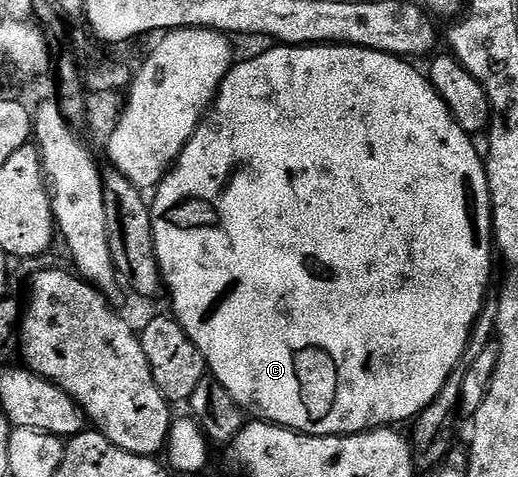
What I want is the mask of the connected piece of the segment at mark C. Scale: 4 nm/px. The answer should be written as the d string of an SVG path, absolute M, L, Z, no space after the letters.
M274 45L274 46L271 46L271 48L272 48L272 49L271 49L271 51L266 51L266 52L264 52L264 53L263 53L263 55L254 55L254 56L252 56L252 57L251 57L251 59L246 59L246 60L244 60L244 61L243 61L243 63L238 63L238 62L235 62L235 63L234 63L234 64L233 64L233 66L231 66L231 68L230 68L230 71L229 71L229 72L228 72L228 73L227 73L227 74L226 74L226 76L225 76L225 77L224 77L224 81L223 81L223 82L222 82L222 83L221 83L221 85L220 85L220 86L219 86L219 87L218 87L218 93L217 93L217 95L215 95L215 96L214 96L214 102L213 102L213 103L211 103L211 104L210 104L210 110L209 110L209 111L207 111L207 112L206 112L206 114L205 114L205 115L203 115L203 116L202 116L202 118L201 118L201 120L200 120L200 122L199 122L199 124L198 124L198 127L197 127L197 128L196 128L196 129L195 129L195 130L194 130L194 132L193 132L193 133L192 133L192 137L191 137L191 138L190 138L190 139L189 139L189 140L188 140L188 142L186 142L186 148L185 148L185 149L183 149L183 150L182 150L182 151L181 151L181 152L180 152L180 153L179 153L179 154L178 154L178 159L177 159L177 160L176 160L176 162L174 162L174 166L173 166L173 167L171 167L171 168L170 168L170 170L169 170L169 171L167 171L167 173L166 173L166 176L165 176L165 177L163 177L163 179L162 179L162 182L161 182L161 183L159 183L159 184L158 184L158 186L157 186L157 188L156 188L156 190L155 190L155 191L154 191L154 192L153 192L153 195L154 195L154 194L155 194L155 195L154 195L154 199L153 199L153 195L152 195L152 202L151 202L151 203L150 203L150 220L151 220L151 221L152 221L152 237L153 237L153 238L154 238L154 256L156 256L156 257L157 257L157 259L158 259L158 268L159 268L159 269L160 269L160 273L161 273L161 274L162 274L162 281L163 281L163 284L164 284L164 287L165 287L165 290L166 290L166 291L167 291L167 292L168 292L168 291L169 291L169 290L170 290L170 299L171 299L171 301L172 301L172 302L174 302L174 310L172 310L172 315L173 315L173 317L174 317L174 318L175 318L175 319L177 319L177 320L178 320L178 323L179 323L179 325L180 325L180 326L182 326L182 327L183 327L183 331L184 331L184 333L186 333L186 334L187 334L187 336L188 336L188 338L190 338L190 339L191 339L191 341L192 341L192 345L196 345L196 347L197 347L197 348L198 348L198 350L199 350L199 351L200 351L200 353L202 353L202 354L203 354L203 357L204 357L204 361L205 361L205 362L206 362L206 370L207 370L207 372L209 372L209 374L210 374L210 375L211 375L211 376L212 376L212 378L213 378L213 379L215 379L215 380L216 380L216 381L220 381L220 385L224 385L224 389L228 389L228 393L229 393L229 394L230 394L230 395L231 395L231 396L232 396L232 398L234 398L234 400L236 400L236 401L237 401L237 402L238 402L238 405L239 405L239 407L241 407L241 408L243 408L243 409L245 409L245 410L246 410L246 411L247 411L247 412L250 412L250 411L255 411L255 413L256 413L256 414L258 414L258 415L255 415L255 416L258 416L258 417L261 417L261 418L262 418L262 419L263 419L263 420L265 420L265 422L268 422L268 423L276 423L276 424L278 424L278 426L279 426L279 427L288 427L288 428L290 428L290 430L292 430L292 431L301 431L301 432L302 432L302 434L304 434L304 435L359 435L359 433L361 433L361 431L372 431L372 430L375 430L375 429L386 429L386 428L389 428L389 427L390 427L390 426L391 426L391 425L398 425L398 424L394 424L394 423L402 423L402 422L404 422L404 421L405 421L405 419L407 419L407 421L413 421L413 420L415 420L415 419L416 419L416 418L417 418L417 416L418 416L418 415L419 415L419 414L420 414L420 413L421 413L421 411L422 411L422 410L424 410L424 409L425 409L425 407L426 407L426 406L428 406L428 405L429 405L429 403L430 403L430 402L431 402L431 401L433 401L433 399L434 399L434 398L436 398L436 396L437 396L437 395L438 395L438 394L439 394L439 393L440 393L440 391L441 391L441 390L442 390L442 389L443 389L443 388L444 388L444 383L445 383L445 381L447 381L447 379L448 379L448 375L449 375L449 373L451 373L451 371L452 371L452 369L455 369L455 368L456 368L456 363L457 363L457 362L458 362L458 361L460 361L460 357L461 357L461 355L462 355L462 354L463 354L463 353L464 353L464 351L465 351L465 347L466 347L466 346L467 346L467 345L468 345L468 341L469 341L469 340L470 340L470 330L472 330L472 328L474 328L474 322L475 322L475 321L476 321L476 317L477 317L477 316L478 316L478 315L479 315L479 313L481 313L481 312L482 312L482 306L484 306L484 304L486 304L486 300L487 300L487 298L488 298L488 292L486 292L486 290L488 290L488 289L489 289L489 287L490 287L490 270L492 270L492 269L493 269L493 267L494 267L494 263L495 263L495 267L496 267L496 259L495 259L495 256L494 256L494 255L493 255L493 254L492 254L492 220L491 220L491 218L490 218L490 190L489 190L489 189L488 189L488 181L487 181L487 180L486 180L486 165L485 165L485 162L484 162L484 159L483 159L483 156L481 156L481 155L478 155L478 154L477 154L477 153L476 153L476 149L475 149L475 148L474 148L474 141L473 141L473 138L472 138L472 137L471 137L471 135L470 135L470 134L468 134L468 133L467 133L467 132L466 132L466 131L465 131L465 130L464 130L464 129L460 129L460 125L459 125L459 124L458 124L458 122L457 122L457 121L455 121L455 119L454 119L454 118L453 118L453 117L452 117L452 113L451 113L451 112L450 112L450 110L449 110L449 109L448 109L448 105L447 105L447 104L446 104L446 102L445 102L445 101L444 101L444 100L443 100L443 99L442 99L442 98L441 98L441 97L440 97L440 93L436 93L436 89L435 89L435 88L434 88L434 87L433 87L433 85L431 85L431 83L430 83L430 80L429 80L429 78L427 78L427 76L426 76L426 75L425 75L425 74L423 74L423 72L422 72L422 75L421 75L421 73L420 73L420 72L418 72L418 71L417 71L417 69L416 69L416 68L414 68L414 67L413 67L413 65L412 65L412 64L410 64L410 63L413 63L413 62L410 62L410 61L407 61L407 60L406 60L406 59L405 59L405 58L402 58L402 57L399 57L399 56L396 56L396 55L390 55L390 54L388 54L388 52L387 52L387 51L373 51L373 50L372 50L372 49L368 49L368 48L367 48L367 47L352 47L352 46L349 46L349 45L307 45L307 46L304 46L304 47L291 47L291 46L289 46L289 45Z

